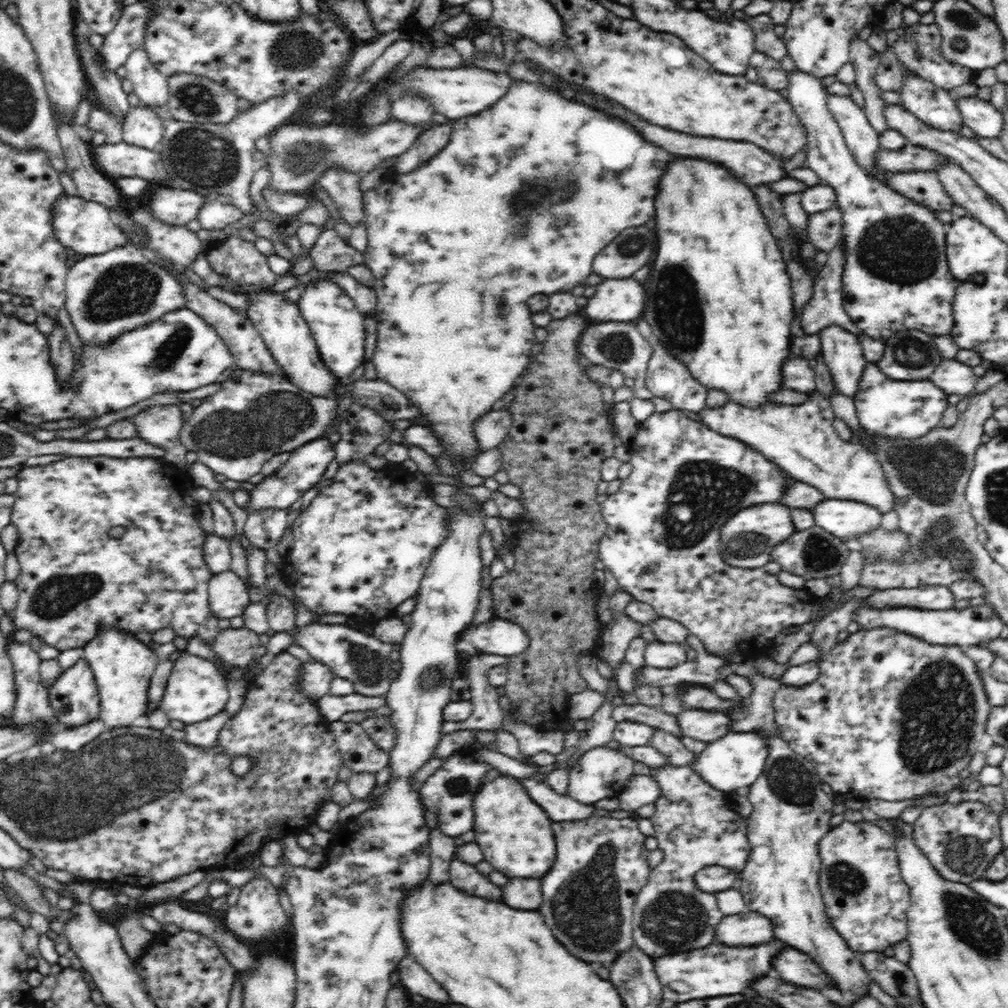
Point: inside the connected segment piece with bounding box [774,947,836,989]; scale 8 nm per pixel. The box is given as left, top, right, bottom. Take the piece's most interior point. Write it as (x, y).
(794, 967)

